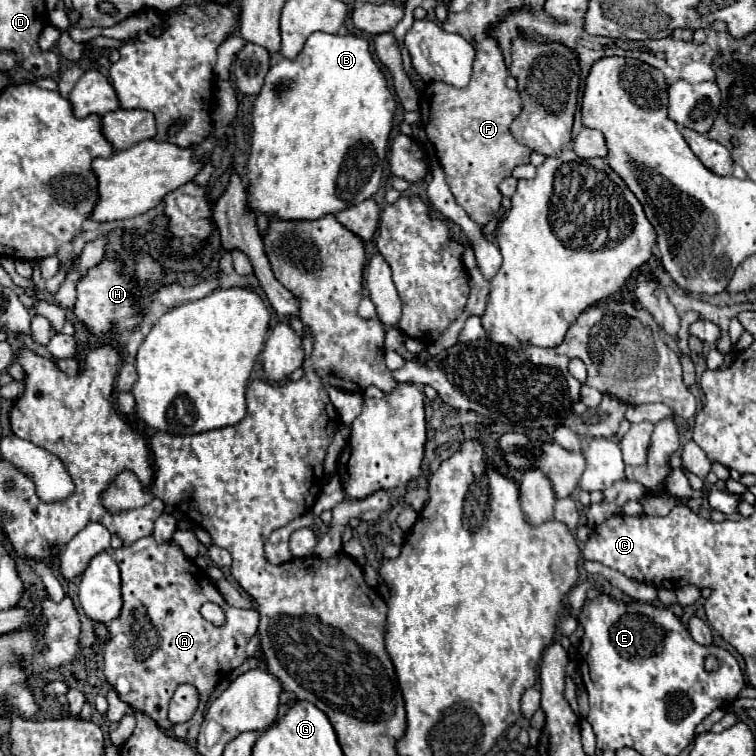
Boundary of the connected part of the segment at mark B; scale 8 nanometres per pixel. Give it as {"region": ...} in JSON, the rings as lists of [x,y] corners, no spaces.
{"region":[[[319,31],[313,33],[307,39],[303,51],[299,53],[299,57],[295,61],[279,59],[269,69],[269,73],[265,77],[265,85],[253,103],[253,141],[251,141],[249,161],[247,161],[247,181],[249,181],[247,207],[249,207],[249,213],[257,213],[257,215],[275,213],[275,217],[281,221],[293,221],[293,219],[295,221],[315,221],[315,219],[325,217],[327,213],[349,209],[349,207],[359,205],[361,201],[369,199],[379,189],[381,171],[383,171],[383,165],[387,159],[387,151],[389,151],[387,141],[389,141],[393,113],[395,113],[393,93],[387,89],[385,77],[369,51],[369,43],[355,35],[327,35],[327,33],[319,33]]]}

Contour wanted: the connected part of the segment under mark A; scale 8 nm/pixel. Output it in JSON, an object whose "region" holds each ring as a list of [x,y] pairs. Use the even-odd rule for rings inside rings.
{"region":[[[149,535],[111,555],[121,569],[123,609],[109,625],[111,639],[105,645],[105,677],[121,701],[175,733],[177,739],[193,743],[203,723],[209,695],[221,679],[245,661],[245,647],[257,631],[259,613],[229,605],[207,573],[187,559],[175,543],[159,545]],[[205,601],[217,603],[225,611],[227,623],[223,627],[215,627],[199,615],[199,607]],[[181,683],[197,687],[199,707],[189,721],[171,725],[167,721],[167,705]]]}

